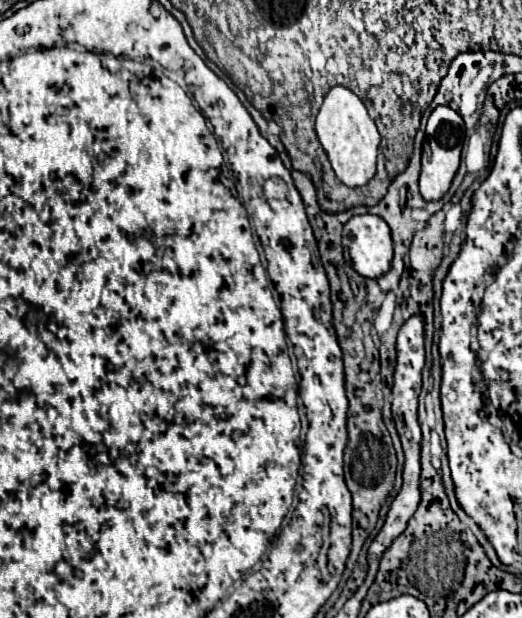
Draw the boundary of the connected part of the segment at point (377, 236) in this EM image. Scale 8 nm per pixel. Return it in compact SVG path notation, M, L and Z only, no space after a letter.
M354 215L342 231L344 259L362 277L376 279L390 269L392 237L390 227L378 215Z

